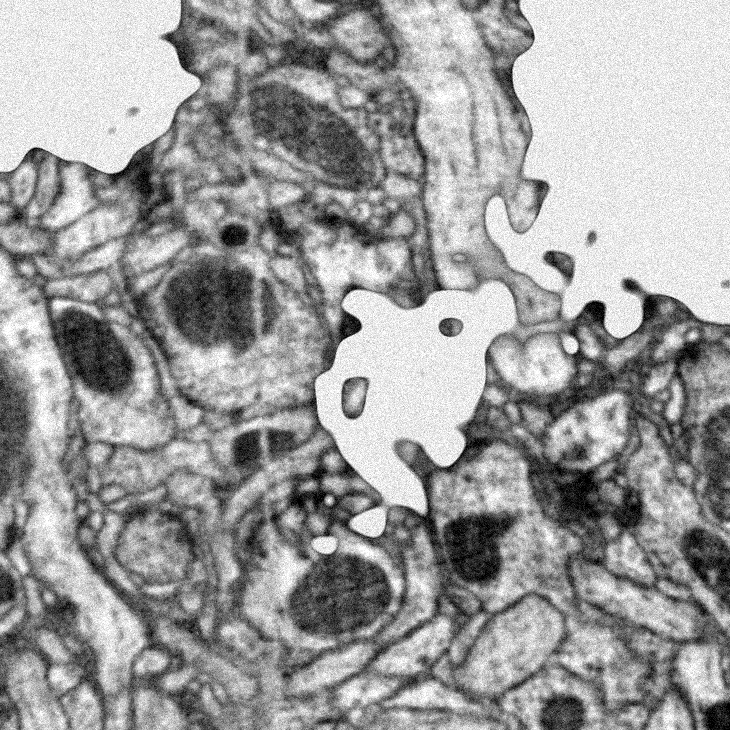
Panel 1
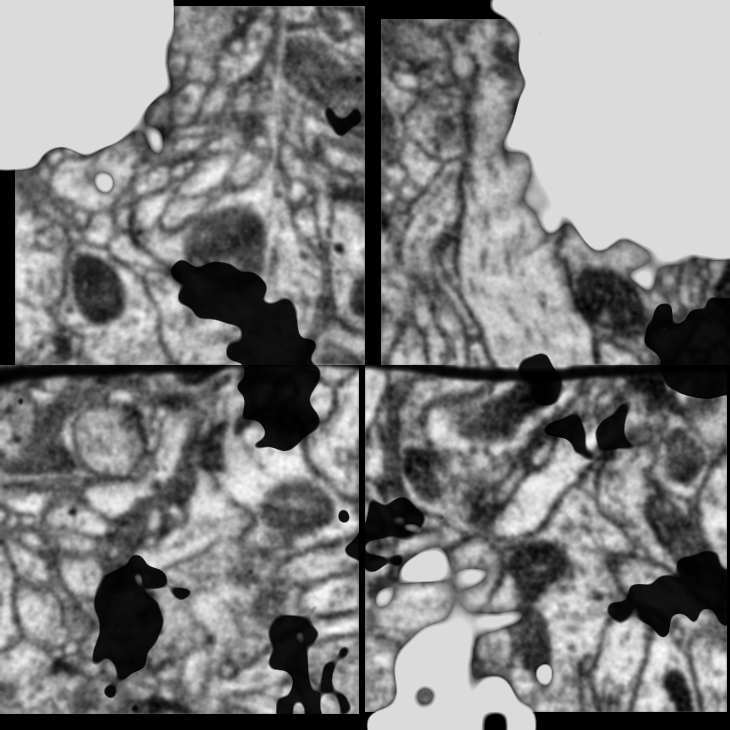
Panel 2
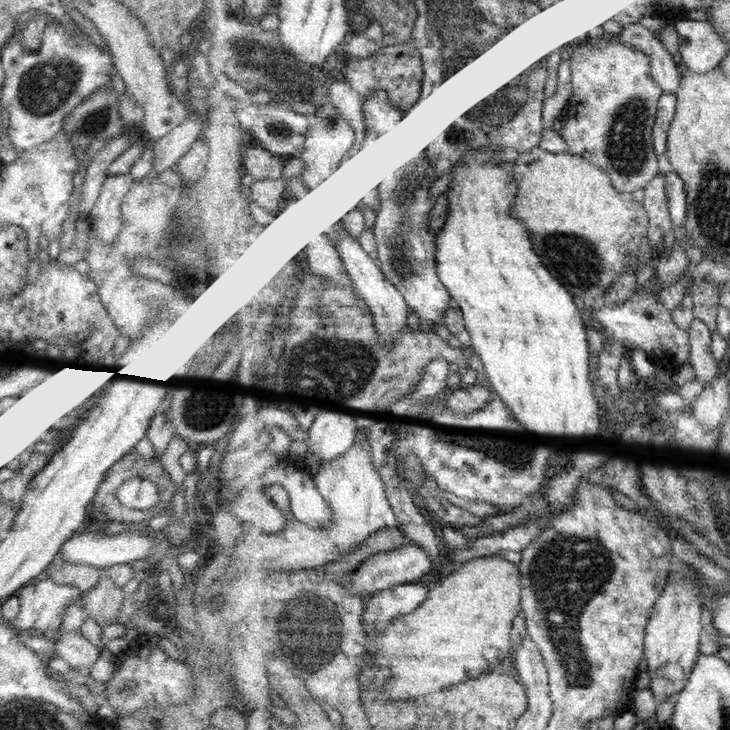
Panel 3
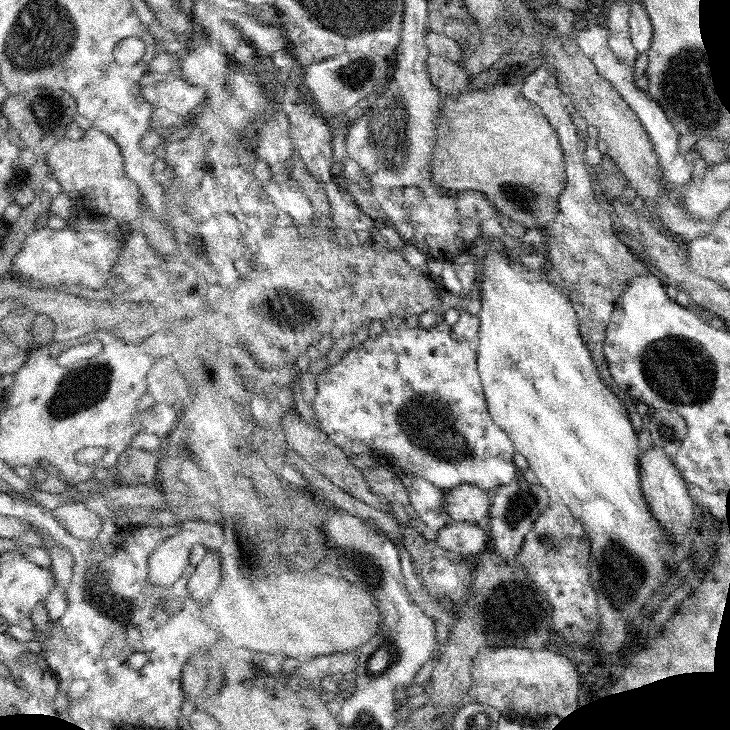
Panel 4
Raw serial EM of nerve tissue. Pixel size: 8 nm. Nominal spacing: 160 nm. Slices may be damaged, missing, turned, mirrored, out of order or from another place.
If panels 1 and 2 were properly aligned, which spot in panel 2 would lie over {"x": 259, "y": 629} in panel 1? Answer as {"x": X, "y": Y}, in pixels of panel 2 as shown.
{"x": 209, "y": 532}

